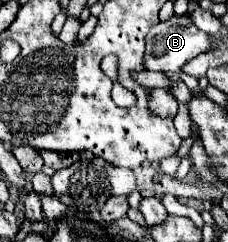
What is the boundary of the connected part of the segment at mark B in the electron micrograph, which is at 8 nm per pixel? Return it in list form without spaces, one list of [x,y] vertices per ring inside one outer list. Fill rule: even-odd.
[[[171,17],[149,31],[145,47],[145,69],[147,71],[175,71],[197,57],[199,53],[211,49],[211,37],[193,27],[183,17]]]

